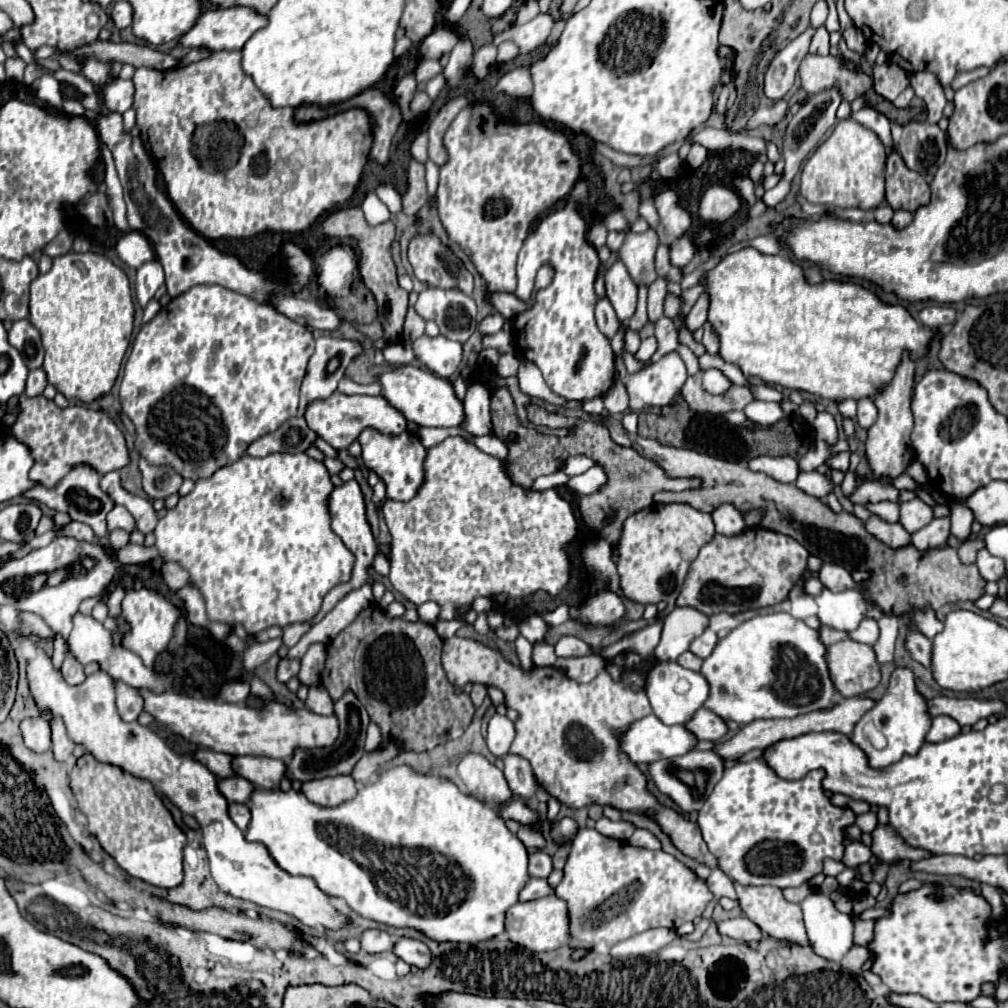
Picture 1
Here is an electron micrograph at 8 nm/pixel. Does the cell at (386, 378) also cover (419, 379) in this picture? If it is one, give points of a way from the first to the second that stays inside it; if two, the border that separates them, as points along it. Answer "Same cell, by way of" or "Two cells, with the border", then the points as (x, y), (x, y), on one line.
Same cell, by way of (403, 370)

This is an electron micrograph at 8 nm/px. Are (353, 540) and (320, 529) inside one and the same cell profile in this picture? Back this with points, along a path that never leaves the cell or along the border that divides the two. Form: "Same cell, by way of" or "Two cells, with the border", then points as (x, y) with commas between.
Two cells, with the border (330, 590), (350, 580), (355, 560), (354, 554), (344, 546), (342, 539), (331, 527), (329, 499), (331, 491), (334, 491), (335, 487)

